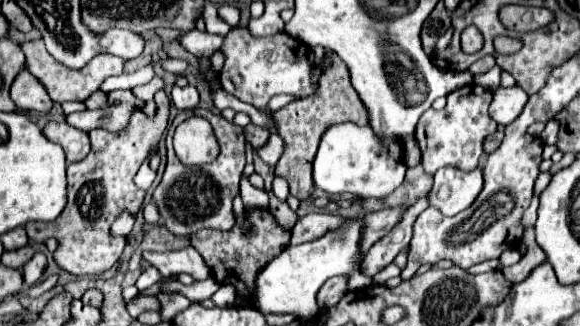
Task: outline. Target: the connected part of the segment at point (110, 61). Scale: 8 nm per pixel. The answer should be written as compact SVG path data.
M44 41L24 43L22 45L22 51L26 55L26 67L28 67L28 71L38 81L42 81L42 85L46 87L50 99L52 101L58 101L58 103L62 103L62 101L84 101L88 95L92 95L96 89L100 89L100 85L102 85L102 81L106 77L120 75L122 73L122 67L124 67L124 61L120 57L105 53L94 57L86 67L74 71L74 69L68 69L68 67L60 65L54 57L50 57L48 51L44 49Z

